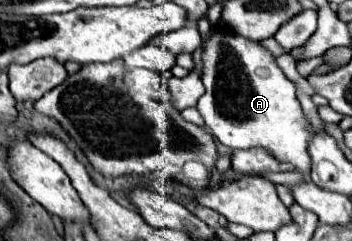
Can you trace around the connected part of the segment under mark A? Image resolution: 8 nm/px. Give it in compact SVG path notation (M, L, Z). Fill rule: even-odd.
M214 25L204 41L202 49L202 83L206 93L198 101L198 111L204 117L208 131L226 147L230 149L250 149L250 147L264 147L268 149L278 161L292 163L302 175L310 171L310 155L308 155L308 141L312 137L312 129L306 125L306 117L302 107L296 99L296 87L292 81L286 79L282 69L276 65L276 59L268 49L260 43L254 43L246 37L234 35L222 25Z

